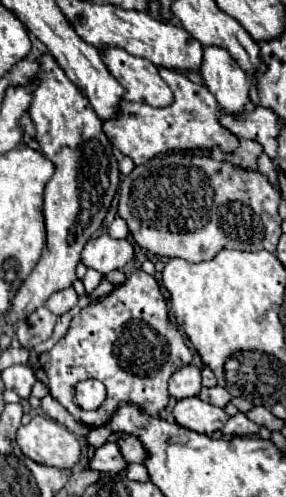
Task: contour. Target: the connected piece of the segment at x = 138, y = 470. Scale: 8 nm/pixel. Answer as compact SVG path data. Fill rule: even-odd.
M130 463L128 467L126 467L126 475L130 477L130 479L134 479L134 481L148 481L150 477L148 477L148 469L144 467L144 465L136 465L136 463Z

